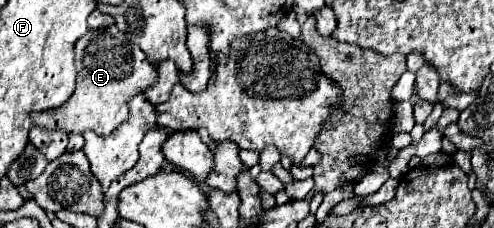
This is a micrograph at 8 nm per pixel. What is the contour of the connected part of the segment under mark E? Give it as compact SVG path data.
M108 25L102 29L88 29L84 33L84 37L78 39L78 43L76 43L76 69L78 69L76 91L72 93L68 103L64 103L64 107L58 107L56 111L36 113L34 125L44 127L44 129L62 129L66 133L84 133L86 129L92 129L98 135L110 135L128 117L128 101L136 93L142 93L146 87L154 85L158 81L156 67L150 65L150 61L140 51L140 47L130 43L130 39L116 25Z

